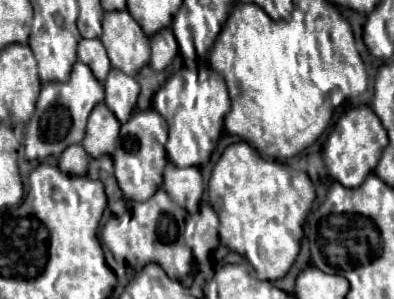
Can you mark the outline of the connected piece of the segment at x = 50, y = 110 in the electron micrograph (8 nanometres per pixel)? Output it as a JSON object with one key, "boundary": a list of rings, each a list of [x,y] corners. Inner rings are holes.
{"boundary":[[[76,61],[70,73],[70,79],[66,83],[46,83],[42,85],[42,93],[36,103],[36,111],[32,119],[26,125],[24,133],[24,147],[26,147],[26,159],[28,161],[40,161],[48,155],[58,157],[66,147],[72,143],[80,143],[84,139],[86,119],[94,105],[104,101],[104,87],[102,83],[92,75],[90,67]]]}

